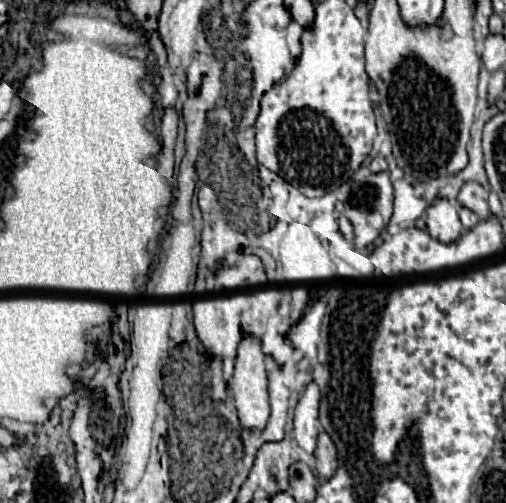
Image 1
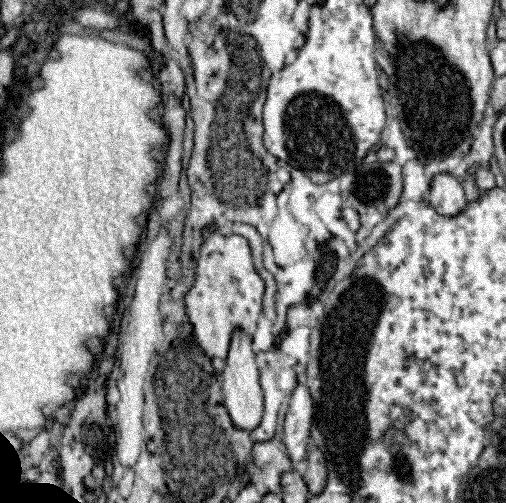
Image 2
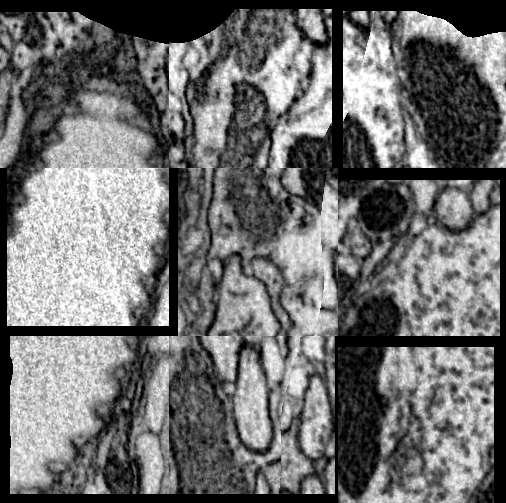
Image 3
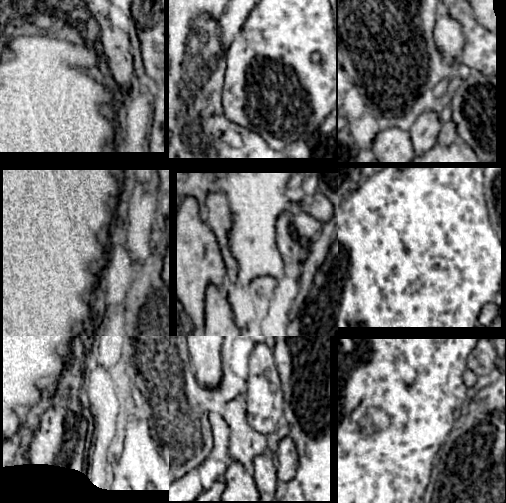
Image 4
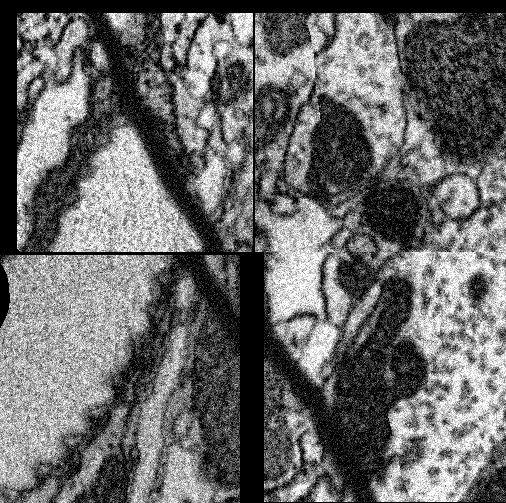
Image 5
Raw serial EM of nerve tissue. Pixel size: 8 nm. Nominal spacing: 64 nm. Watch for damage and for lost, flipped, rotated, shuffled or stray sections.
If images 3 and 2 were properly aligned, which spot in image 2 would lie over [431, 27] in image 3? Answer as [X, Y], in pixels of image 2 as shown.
[410, 5]

